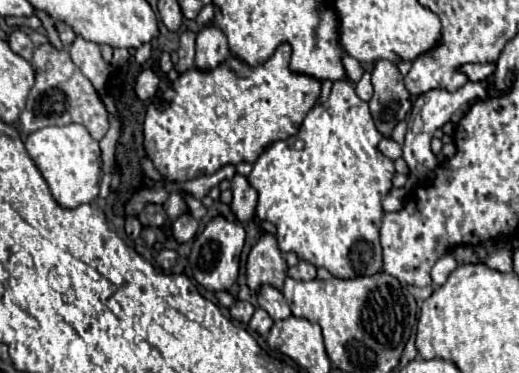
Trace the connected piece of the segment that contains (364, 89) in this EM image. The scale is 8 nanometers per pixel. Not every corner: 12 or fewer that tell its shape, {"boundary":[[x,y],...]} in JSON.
{"boundary":[[370,72],[354,86],[356,94],[368,102],[372,98]]}

